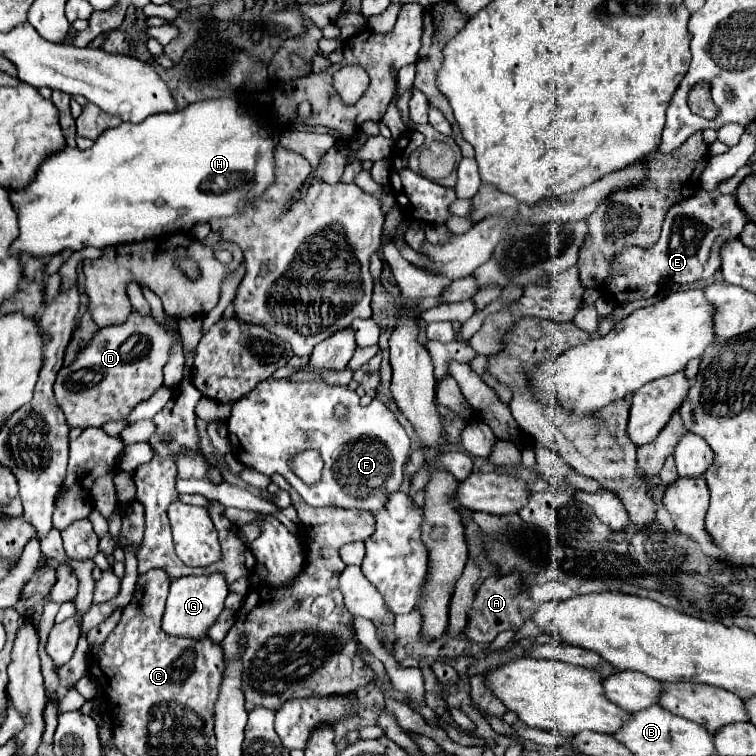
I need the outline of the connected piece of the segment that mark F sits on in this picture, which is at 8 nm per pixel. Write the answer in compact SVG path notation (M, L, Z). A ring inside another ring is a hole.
M266 379L258 383L254 391L244 395L232 405L232 413L226 421L228 425L228 441L232 453L240 463L252 467L264 475L280 473L288 479L288 483L300 493L300 497L312 507L342 507L342 509L364 509L376 513L384 507L388 495L400 489L404 479L404 465L410 455L410 439L404 427L398 423L396 415L378 399L372 399L370 405L362 407L356 391L348 387L330 387L324 381L290 381L290 379ZM336 405L344 405L348 415L338 419L334 415ZM316 449L322 455L324 469L322 477L314 485L302 483L302 479L290 471L292 457L300 451Z

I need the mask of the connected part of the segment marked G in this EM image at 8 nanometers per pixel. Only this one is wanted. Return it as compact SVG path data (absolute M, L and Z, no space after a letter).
M220 573L174 579L168 601L166 601L164 621L162 621L164 631L168 635L176 635L176 637L194 637L194 639L206 637L210 625L216 621L216 617L224 609L226 595L228 595L228 585L226 585L224 575L220 575Z

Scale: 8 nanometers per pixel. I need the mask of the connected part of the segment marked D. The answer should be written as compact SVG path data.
M132 311L132 315L128 317L128 323L122 325L114 325L114 327L104 327L100 329L92 343L80 351L78 359L70 365L60 369L58 379L54 383L54 393L56 393L56 401L60 405L60 409L64 411L66 423L68 427L80 427L80 429L88 429L88 427L100 427L106 421L114 421L114 419L126 419L128 413L144 399L148 399L160 385L162 385L162 367L168 361L168 353L170 353L170 345L176 337L180 337L178 333L178 323L176 319L168 319L168 325L172 327L172 331L160 327L152 317L140 317L136 311Z

